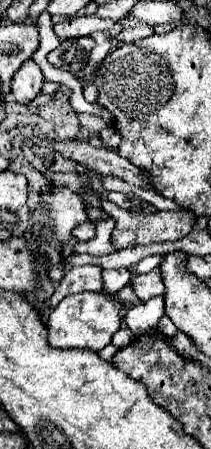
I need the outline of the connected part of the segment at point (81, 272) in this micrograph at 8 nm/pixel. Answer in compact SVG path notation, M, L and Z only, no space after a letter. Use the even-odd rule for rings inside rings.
M82 265L82 267L70 267L64 273L64 279L60 281L58 289L50 297L50 307L56 307L64 297L84 291L102 291L102 267L100 265Z

